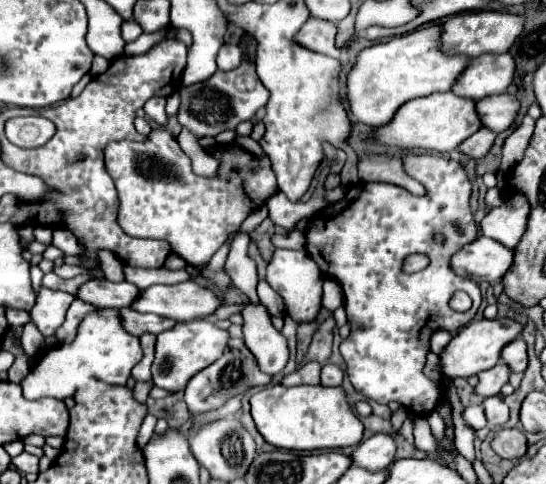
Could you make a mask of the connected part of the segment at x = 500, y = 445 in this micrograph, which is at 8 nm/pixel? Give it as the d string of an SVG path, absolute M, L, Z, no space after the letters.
M501 428L501 430L495 432L491 448L501 458L517 460L517 458L525 456L527 440L525 440L523 432L519 432L517 428Z

